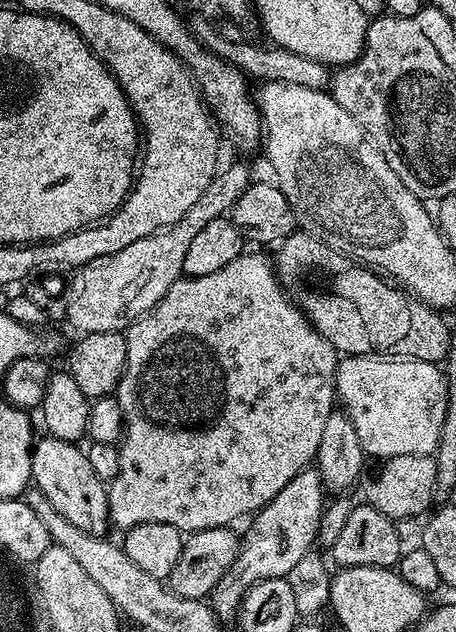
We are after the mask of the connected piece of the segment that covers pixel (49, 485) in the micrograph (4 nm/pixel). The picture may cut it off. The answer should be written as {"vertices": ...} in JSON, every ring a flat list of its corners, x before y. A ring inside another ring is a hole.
{"vertices":[[45,435,43,439,37,439,32,450,32,479,35,487,40,488,42,494,46,494,46,498,50,498,50,506,54,506,54,510,58,510,58,514,62,514,66,522,78,526,78,530,91,536,104,536,107,528,110,528,108,489,105,481,96,473,95,463,90,459,89,453,87,456,80,446,70,440,59,440,50,435]]}

